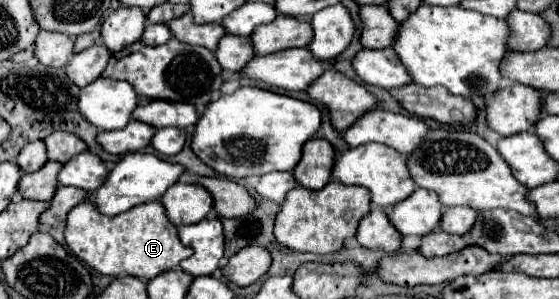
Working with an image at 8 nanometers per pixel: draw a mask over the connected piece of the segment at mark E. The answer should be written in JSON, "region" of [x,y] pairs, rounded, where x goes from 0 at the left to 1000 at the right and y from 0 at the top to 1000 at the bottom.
{"region":[[[150,672],[150,679],[136,686],[136,692],[122,712],[114,793],[118,793],[118,813],[122,813],[125,839],[129,839],[143,873],[150,873],[150,880],[154,880],[157,893],[165,893],[168,906],[175,906],[175,913],[182,913],[182,920],[197,920],[197,926],[208,926],[208,920],[236,920],[236,926],[247,926],[250,940],[268,940],[268,933],[279,926],[283,913],[318,893],[318,880],[322,880],[326,866],[333,866],[333,860],[343,853],[343,833],[336,833],[336,826],[329,826],[329,819],[322,813],[318,779],[315,779],[315,759],[297,732],[293,692],[290,692],[290,679],[283,679],[283,672],[258,679],[258,686],[243,686],[243,692],[236,692],[236,706],[222,706],[222,712],[204,719],[204,726],[179,719],[179,712],[172,706],[172,692],[165,692],[165,679]]]}

